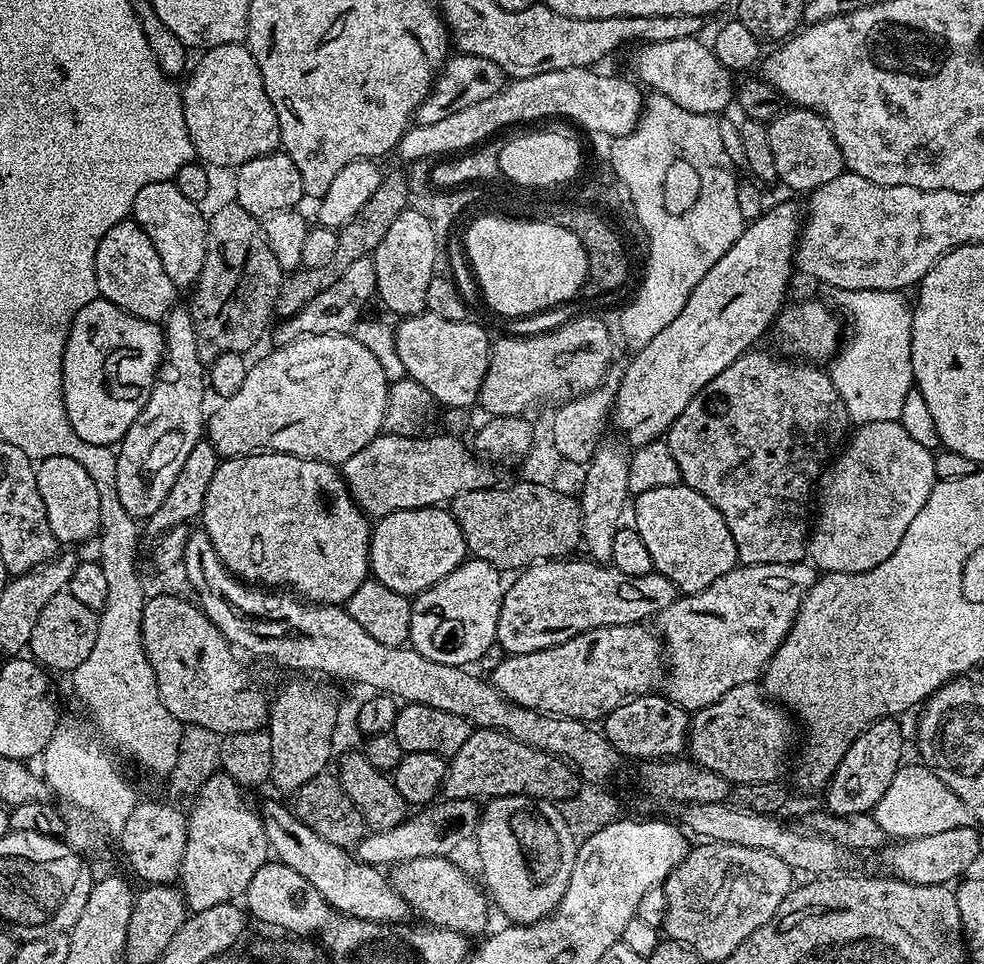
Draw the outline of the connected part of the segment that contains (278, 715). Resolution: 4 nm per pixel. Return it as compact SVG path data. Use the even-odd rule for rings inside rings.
M296 680L276 697L271 697L266 730L272 747L271 783L295 794L310 778L321 775L332 756L332 735L336 732L336 700L312 684Z

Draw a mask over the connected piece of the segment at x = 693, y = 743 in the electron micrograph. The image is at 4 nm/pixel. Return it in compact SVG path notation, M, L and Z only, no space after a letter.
M759 683L734 686L734 690L726 690L718 702L700 709L691 717L686 748L689 753L692 751L690 756L693 761L721 775L732 786L754 782L771 784L779 777L776 775L783 770L784 759L792 748L792 724L793 717L781 705L769 699Z

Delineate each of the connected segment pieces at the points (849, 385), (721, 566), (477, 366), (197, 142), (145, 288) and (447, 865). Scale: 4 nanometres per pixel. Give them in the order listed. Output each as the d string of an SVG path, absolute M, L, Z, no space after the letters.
M878 290L837 291L836 300L852 315L856 333L847 337L830 364L830 375L842 402L846 402L848 419L859 426L870 422L899 420L902 402L914 387L912 379L912 308L900 292Z
M684 483L674 486L658 486L658 490L646 490L635 493L636 521L634 527L636 532L646 542L646 550L650 550L652 567L661 572L670 582L674 582L677 593L691 594L706 590L722 574L726 574L731 568L737 567L736 543L718 510L698 490L687 488Z
M425 310L417 316L403 317L395 325L395 350L398 358L402 360L406 376L424 386L440 406L468 410L471 409L471 404L475 405L479 401L482 378L486 376L488 365L490 336L484 333L482 325L472 323L471 319L450 322L446 318L438 318L438 314Z
M243 43L214 46L203 53L204 56L196 65L191 65L187 73L188 81L182 84L184 97L184 117L186 130L190 134L193 153L205 165L213 164L216 168L235 170L241 164L250 162L250 158L265 156L281 147L280 123L278 114L274 114L274 106L266 94L266 86L262 82L262 74Z
M129 218L110 226L98 242L96 251L96 291L114 306L126 310L143 320L163 321L177 307L178 290L154 250L154 242Z
M431 856L393 864L390 868L390 883L394 891L402 894L409 909L415 915L416 912L420 915L417 917L423 923L433 924L436 928L449 928L475 938L488 924L490 900L485 889L477 881L476 885L454 861L447 856Z

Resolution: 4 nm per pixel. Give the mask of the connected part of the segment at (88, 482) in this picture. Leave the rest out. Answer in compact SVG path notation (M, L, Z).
M55 456L46 458L36 464L36 481L38 494L42 494L42 503L46 505L46 522L50 522L50 530L61 545L76 546L88 540L100 531L100 499L98 490L90 474L74 462L74 458Z

